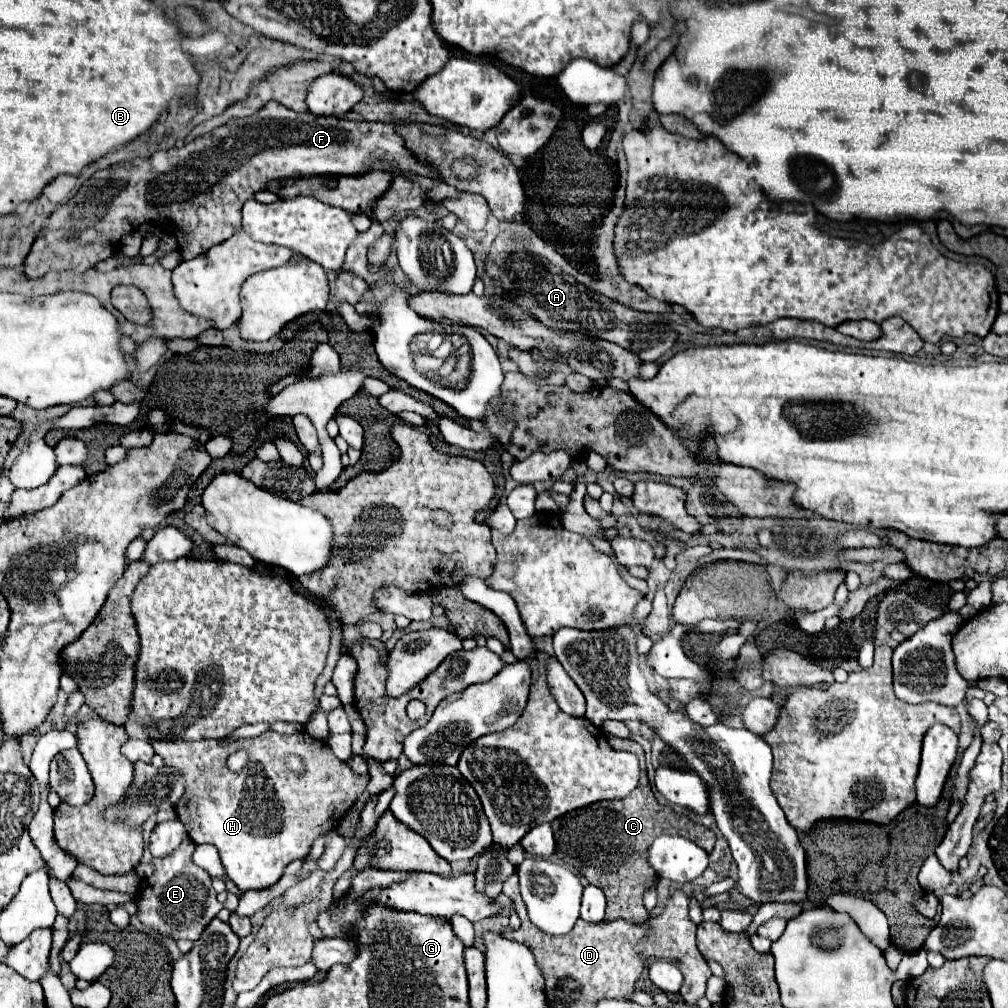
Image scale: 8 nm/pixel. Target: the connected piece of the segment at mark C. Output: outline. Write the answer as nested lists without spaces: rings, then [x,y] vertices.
[[[609,736],[609,744],[615,750],[633,752],[641,762],[641,782],[639,786],[623,800],[607,800],[597,802],[579,810],[573,810],[561,818],[551,822],[555,834],[555,852],[557,856],[575,866],[593,886],[599,886],[607,898],[605,922],[611,920],[627,920],[631,924],[643,924],[649,912],[641,904],[641,896],[645,892],[649,878],[657,878],[655,870],[647,862],[647,850],[653,840],[661,834],[679,834],[693,840],[707,854],[711,854],[715,846],[715,834],[699,822],[693,822],[687,814],[677,814],[669,806],[661,806],[647,780],[645,772],[645,756],[643,748],[633,740],[623,740],[617,736]]]

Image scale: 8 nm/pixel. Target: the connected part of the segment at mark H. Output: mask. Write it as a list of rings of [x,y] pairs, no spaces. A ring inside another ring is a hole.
[[[265,732],[257,738],[239,740],[151,740],[151,746],[155,748],[155,754],[163,758],[165,766],[173,766],[185,778],[185,794],[175,804],[175,812],[189,838],[193,842],[207,842],[217,848],[227,876],[241,892],[273,886],[289,862],[307,856],[313,840],[327,834],[341,822],[345,812],[355,804],[369,784],[369,774],[355,774],[345,762],[333,756],[327,744],[311,738],[307,732],[295,732],[291,736]],[[237,750],[247,750],[249,762],[239,772],[233,772],[227,768],[227,758]],[[287,756],[299,756],[305,762],[305,770],[301,774],[289,770],[285,764]]]

